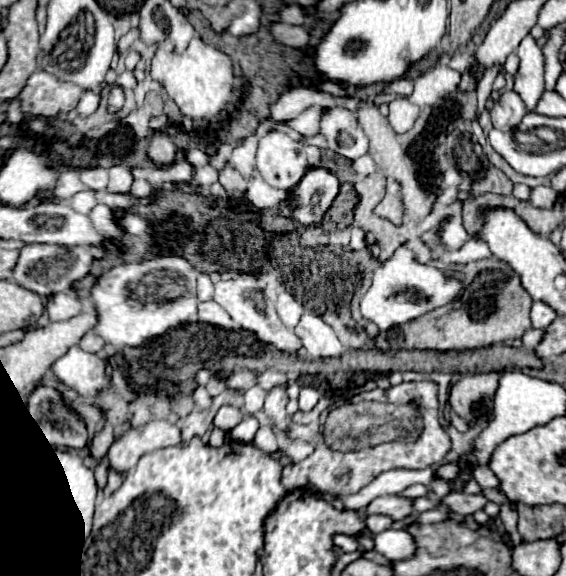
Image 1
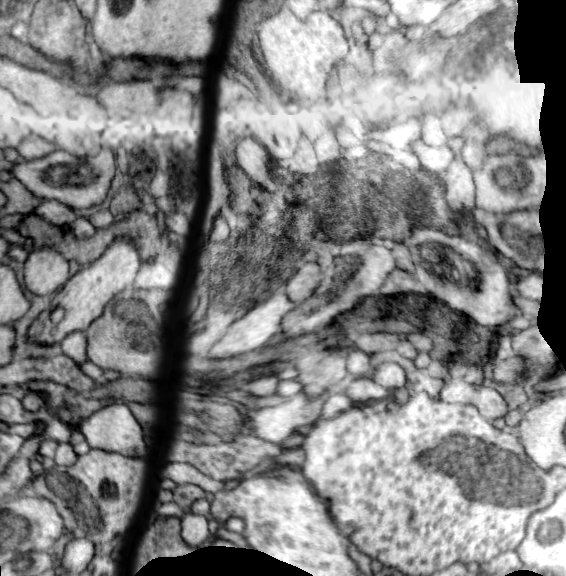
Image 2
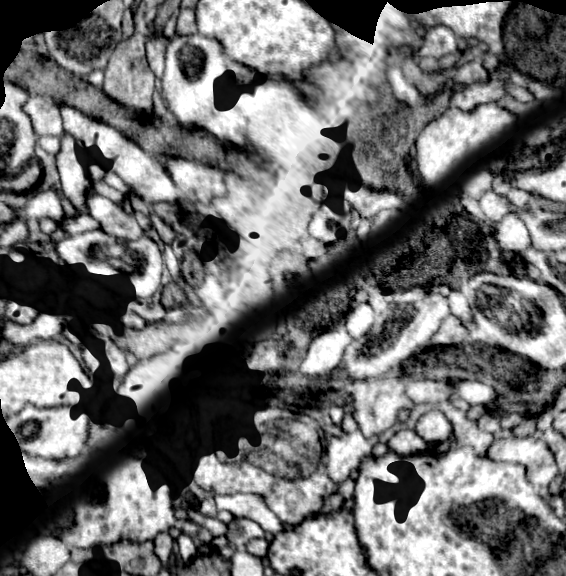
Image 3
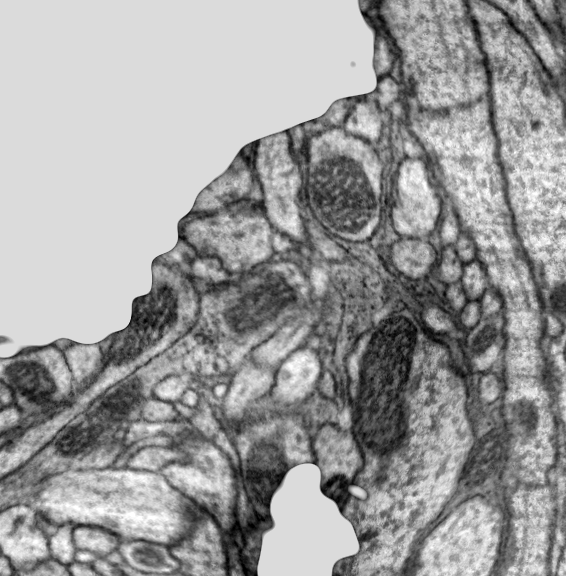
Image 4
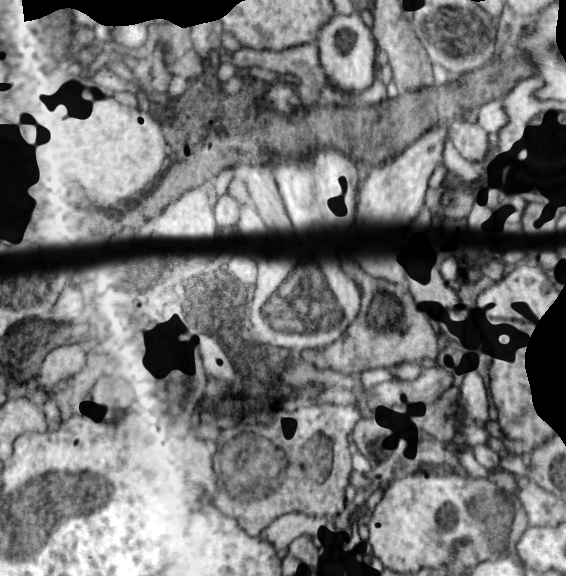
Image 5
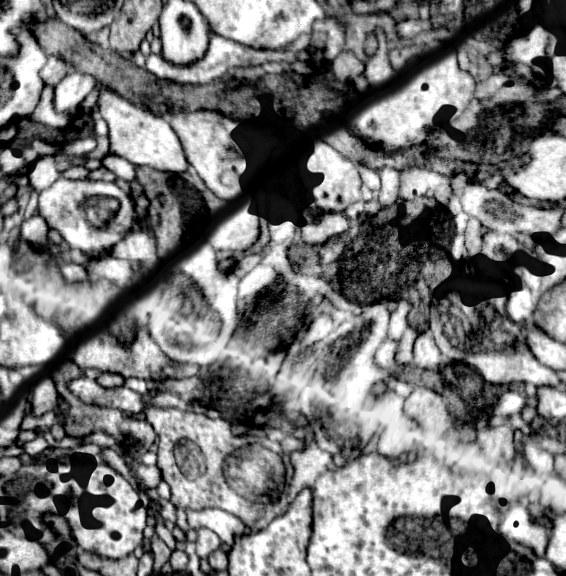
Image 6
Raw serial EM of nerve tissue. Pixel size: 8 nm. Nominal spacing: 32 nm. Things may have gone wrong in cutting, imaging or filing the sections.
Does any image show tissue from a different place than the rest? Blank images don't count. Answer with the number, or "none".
4

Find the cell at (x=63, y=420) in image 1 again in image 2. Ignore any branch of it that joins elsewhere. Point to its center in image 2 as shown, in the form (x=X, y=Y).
(x=534, y=345)

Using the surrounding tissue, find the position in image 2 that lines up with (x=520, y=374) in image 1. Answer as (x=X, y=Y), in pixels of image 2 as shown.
(x=109, y=404)

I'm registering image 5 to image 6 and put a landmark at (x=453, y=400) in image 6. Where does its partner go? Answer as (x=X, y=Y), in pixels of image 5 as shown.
(x=33, y=356)

